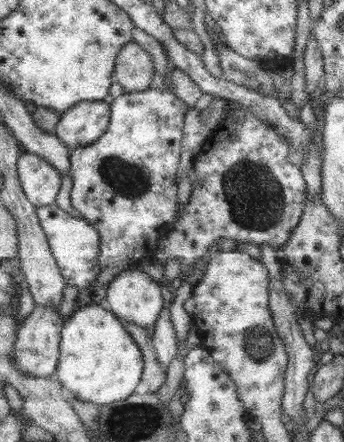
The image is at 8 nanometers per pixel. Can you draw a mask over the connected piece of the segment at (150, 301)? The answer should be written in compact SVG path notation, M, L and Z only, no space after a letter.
M135 267L128 268L119 275L117 275L111 282L109 282L106 290L106 300L119 319L123 322L131 322L147 331L149 328L154 328L159 320L159 315L162 310L168 305L169 297L168 289L162 285L162 282L153 280L149 274L139 270Z

